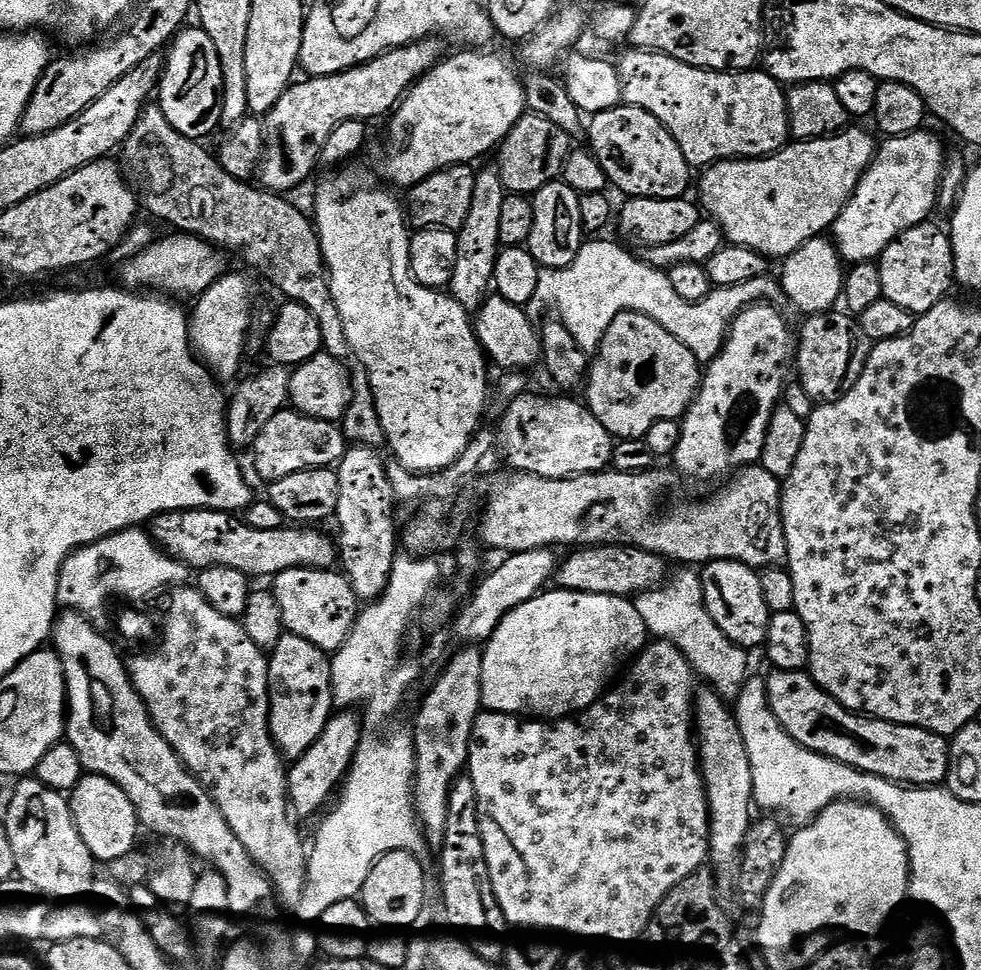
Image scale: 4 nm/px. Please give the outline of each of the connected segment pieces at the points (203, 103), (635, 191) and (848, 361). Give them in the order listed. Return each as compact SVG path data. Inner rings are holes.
M199 26L185 27L176 35L175 40L167 49L164 74L160 77L158 89L158 106L162 110L162 114L166 114L166 122L170 122L170 126L174 126L174 130L178 130L178 134L186 134L186 138L191 140L203 141L204 136L210 135L215 128L221 127L222 62L218 62L218 50L214 50L214 42L210 42L210 34L206 34L203 28Z
M617 106L595 113L591 120L586 128L587 143L602 170L606 170L608 183L613 189L621 188L628 198L645 196L659 200L679 200L687 193L684 191L688 183L694 180L693 169L686 162L678 142L674 142L658 118L641 108Z
M844 310L817 312L798 328L798 343L794 348L794 369L798 382L816 404L838 402L858 382L872 353L873 341L862 334L859 319Z

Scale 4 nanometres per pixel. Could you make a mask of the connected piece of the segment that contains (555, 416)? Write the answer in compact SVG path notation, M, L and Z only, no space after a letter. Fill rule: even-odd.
M521 394L515 401L507 405L504 417L500 420L500 448L504 456L513 464L515 471L542 478L570 478L584 476L588 472L603 472L611 465L614 438L598 422L598 418L588 409L587 403L576 400L563 400L563 395L552 396L547 400L544 396L528 396Z

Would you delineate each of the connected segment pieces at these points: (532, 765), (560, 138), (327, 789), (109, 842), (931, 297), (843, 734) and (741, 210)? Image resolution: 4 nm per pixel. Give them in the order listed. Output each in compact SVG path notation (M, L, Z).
M657 639L641 648L628 666L628 673L620 681L617 679L599 702L591 704L575 718L545 722L540 718L521 718L487 710L476 717L470 734L466 775L474 782L474 794L478 798L482 846L486 850L486 866L490 870L494 898L498 898L504 921L513 929L529 928L532 934L565 932L568 936L585 936L588 942L615 942L623 946L637 939L666 893L678 886L682 878L690 878L690 874L694 874L709 859L708 795L694 739L694 671L691 662L675 645Z
M525 114L510 130L508 137L499 144L495 153L497 156L494 166L500 171L505 193L528 196L535 194L551 180L561 179L566 158L571 154L573 147L573 137L568 136L566 130L561 130L554 126L554 122L541 116Z
M352 710L337 711L314 746L310 746L310 750L306 750L306 754L302 754L297 760L291 761L288 768L288 798L291 811L297 817L312 816L324 803L327 805L333 799L334 793L343 785L348 769L352 767L352 759L356 756L356 749L360 747L361 735L361 717Z
M85 774L70 793L74 826L78 826L78 834L82 834L82 842L86 842L86 850L98 862L104 860L120 860L132 852L136 844L136 835L142 832L136 819L136 811L126 798L126 794L112 780L95 774Z
M925 222L906 230L906 234L894 238L878 258L884 299L894 302L894 306L902 306L902 310L917 318L945 300L956 278L952 237L932 223Z
M772 670L769 673L769 676L766 676L766 683L768 685L768 701L774 710L774 718L778 718L778 722L787 730L790 738L797 740L802 746L806 746L812 752L822 754L826 758L834 758L860 772L892 780L895 784L940 786L947 781L949 741L945 737L918 726L895 724L889 720L878 720L874 716L851 712L850 709L843 708L828 692L823 692L813 682L807 671Z
M849 126L844 131L821 140L789 143L771 156L720 160L717 164L708 165L699 173L698 204L724 231L727 243L749 248L767 258L774 256L786 258L806 242L823 237L827 233L824 231L827 228L829 231L835 225L838 214L842 214L846 202L864 177L864 171L872 165L877 147L878 140L875 140L870 133Z

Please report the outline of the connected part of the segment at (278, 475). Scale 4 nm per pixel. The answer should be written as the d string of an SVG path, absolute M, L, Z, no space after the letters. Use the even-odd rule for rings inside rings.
M285 410L274 414L274 418L262 426L262 434L258 434L252 444L250 455L257 474L264 482L271 482L286 478L286 474L298 474L298 470L333 467L343 458L345 451L346 441L339 423Z

